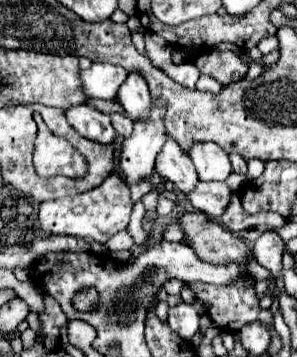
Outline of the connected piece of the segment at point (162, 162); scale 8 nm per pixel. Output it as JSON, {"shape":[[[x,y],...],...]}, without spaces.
{"shape":[[[167,139],[161,153],[157,155],[155,171],[163,179],[175,183],[175,187],[183,195],[191,193],[191,189],[195,189],[195,185],[197,185],[197,173],[195,173],[195,165],[193,165],[191,157],[185,155],[173,139]]]}

